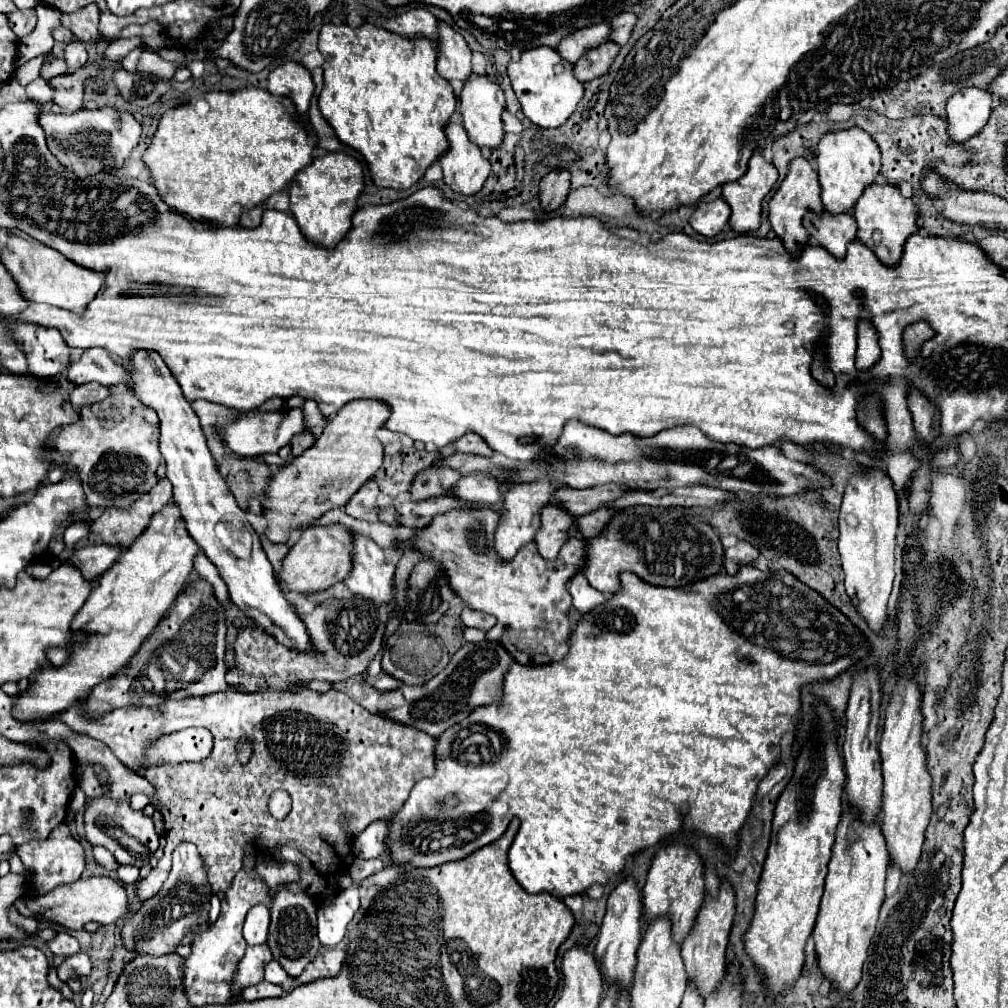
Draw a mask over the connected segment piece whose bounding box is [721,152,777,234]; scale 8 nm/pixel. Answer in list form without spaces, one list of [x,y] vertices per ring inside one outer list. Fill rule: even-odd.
[[[755,152],[749,160],[747,172],[735,180],[723,184],[721,198],[731,208],[731,230],[745,234],[755,232],[761,226],[761,202],[777,182],[777,170],[765,162],[761,152]]]

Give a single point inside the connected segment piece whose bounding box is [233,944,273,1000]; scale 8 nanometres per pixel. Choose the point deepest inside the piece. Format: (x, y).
(250, 970)

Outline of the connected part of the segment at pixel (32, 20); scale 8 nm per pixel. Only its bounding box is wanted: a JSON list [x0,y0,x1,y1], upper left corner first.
[9,10,37,38]

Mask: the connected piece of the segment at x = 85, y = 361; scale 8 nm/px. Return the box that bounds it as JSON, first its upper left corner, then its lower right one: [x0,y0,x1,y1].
[67,348,131,386]

